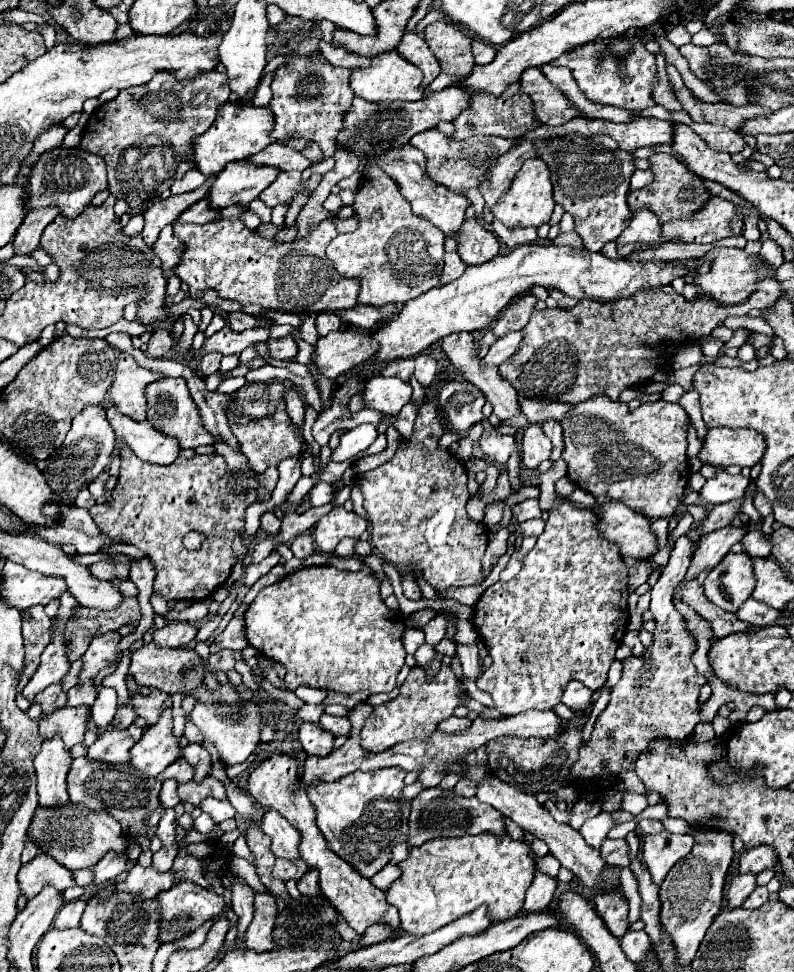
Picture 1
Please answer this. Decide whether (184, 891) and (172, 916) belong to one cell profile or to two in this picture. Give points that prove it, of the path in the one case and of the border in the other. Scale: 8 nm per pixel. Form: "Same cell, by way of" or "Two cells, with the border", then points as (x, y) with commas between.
Same cell, by way of (170, 900)

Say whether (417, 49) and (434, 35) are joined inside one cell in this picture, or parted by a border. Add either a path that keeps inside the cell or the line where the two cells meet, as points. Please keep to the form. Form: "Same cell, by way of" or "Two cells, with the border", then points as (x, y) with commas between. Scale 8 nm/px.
Two cells, with the border (424, 38), (431, 52), (437, 57), (441, 67), (441, 73), (429, 84), (428, 89), (424, 89)

